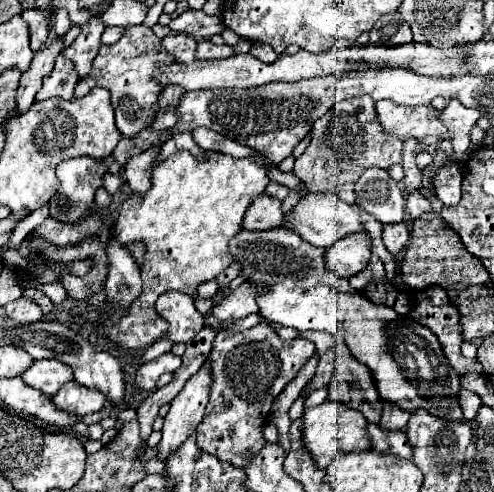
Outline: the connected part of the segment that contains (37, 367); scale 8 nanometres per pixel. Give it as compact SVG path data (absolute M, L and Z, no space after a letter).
M33 359L29 369L21 373L21 379L29 387L35 387L47 395L55 395L63 383L73 379L73 371L61 361Z

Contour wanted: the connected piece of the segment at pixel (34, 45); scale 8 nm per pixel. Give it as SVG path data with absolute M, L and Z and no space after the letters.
M25 9L21 13L21 17L27 21L29 25L29 39L31 39L31 49L37 51L45 45L47 35L49 35L49 23L47 17L39 11L39 9Z

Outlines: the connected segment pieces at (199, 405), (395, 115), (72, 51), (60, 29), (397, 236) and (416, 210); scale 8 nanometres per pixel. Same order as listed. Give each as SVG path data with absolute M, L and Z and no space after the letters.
M205 363L181 389L181 393L171 401L171 409L165 415L163 437L157 445L157 459L167 463L167 459L195 433L203 419L205 405L209 401L211 371Z
M393 101L375 103L377 121L385 135L407 139L407 137L443 137L445 125L439 121L439 111L429 107L401 107Z
M91 19L81 26L81 35L71 43L71 47L63 49L63 55L75 65L79 79L85 79L91 71L91 63L101 47L101 33L105 25L101 19Z
M57 9L55 15L53 15L53 27L55 27L55 33L65 33L69 31L69 15L67 15L67 9Z
M401 221L401 223L393 223L393 225L383 225L383 243L397 261L399 253L409 243L409 223Z
M417 191L417 193L411 193L409 197L407 197L407 211L409 211L409 215L413 217L413 219L417 219L421 213L425 213L425 211L429 211L431 207L429 207L429 201Z

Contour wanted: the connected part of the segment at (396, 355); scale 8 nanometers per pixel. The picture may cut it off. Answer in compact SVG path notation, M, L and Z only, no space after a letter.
M243 227L239 233L235 233L229 239L229 253L237 263L241 263L239 277L257 289L255 299L265 321L279 323L283 327L295 327L297 331L307 331L307 329L327 331L339 337L341 341L345 341L349 351L373 371L373 379L383 401L393 401L393 405L401 405L401 409L405 411L413 411L421 407L421 409L429 409L429 413L441 419L463 419L463 413L457 401L459 375L443 355L437 335L429 331L429 327L421 325L419 321L403 317L387 305L375 305L363 293L359 293L357 289L351 289L347 279L339 277L327 267L325 249L305 243L295 233L289 233L285 227L263 229L263 231L249 231Z

